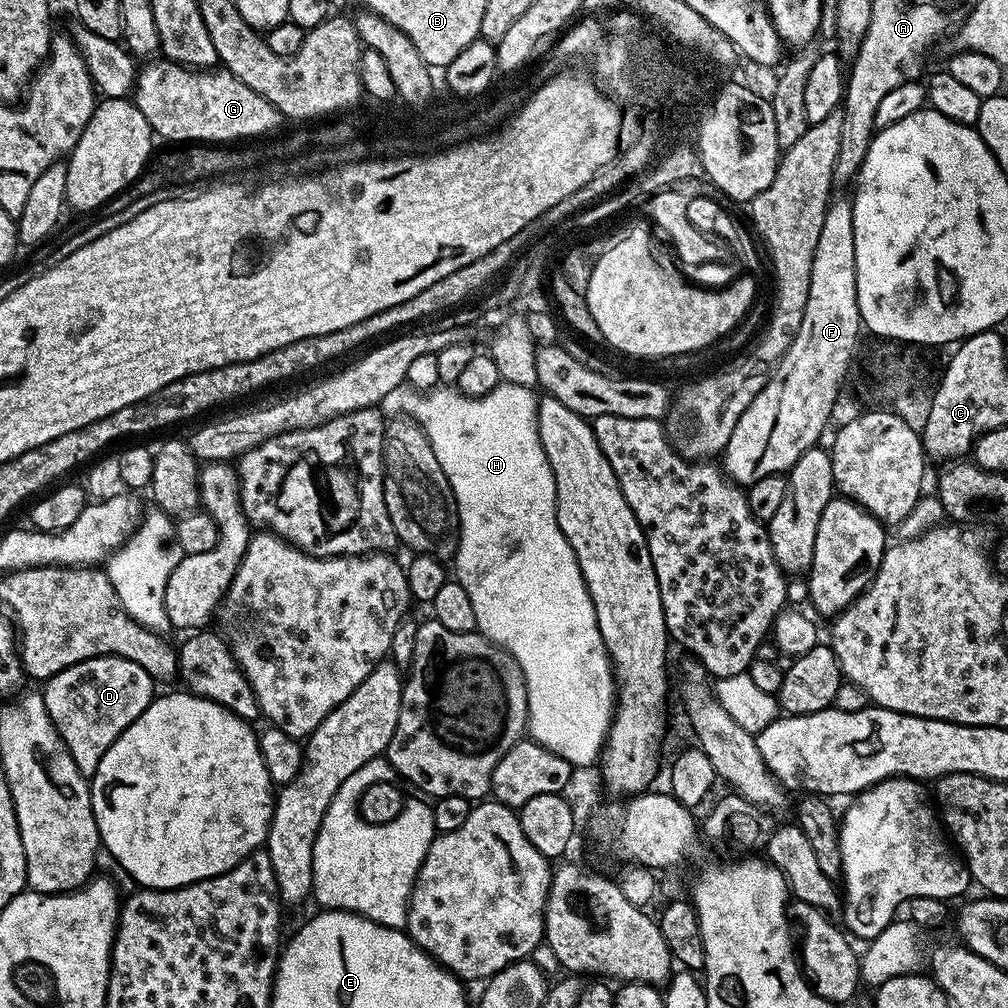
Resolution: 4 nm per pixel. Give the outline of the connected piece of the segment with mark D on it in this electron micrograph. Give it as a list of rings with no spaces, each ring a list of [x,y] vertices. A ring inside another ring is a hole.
[[[95,656],[43,681],[46,710],[84,777],[91,778],[95,774],[98,762],[102,762],[102,754],[106,754],[126,726],[133,724],[146,706],[152,704],[152,687],[152,676],[146,674],[138,662],[130,662],[121,656]]]

